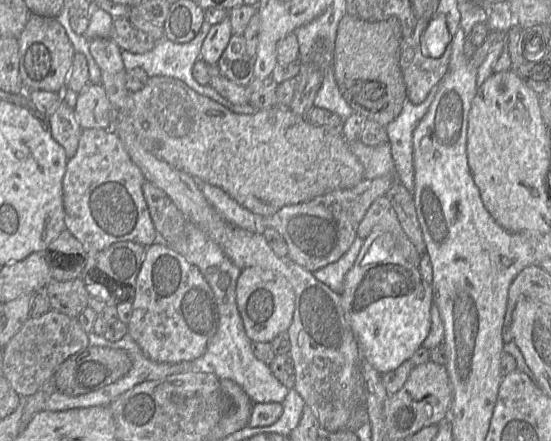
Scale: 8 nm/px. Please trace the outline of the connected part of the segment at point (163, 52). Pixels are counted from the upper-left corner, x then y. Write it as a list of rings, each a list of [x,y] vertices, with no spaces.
[[[206,20],[203,21],[201,28],[197,35],[187,43],[174,43],[167,38],[163,38],[156,41],[154,48],[143,54],[134,54],[129,51],[122,50],[121,57],[126,70],[130,70],[136,67],[142,68],[146,71],[149,77],[153,76],[169,76],[181,80],[192,90],[200,95],[206,96],[220,105],[230,110],[229,101],[222,97],[215,89],[210,85],[200,85],[193,77],[192,69],[197,59],[200,58],[200,51],[205,37],[207,36],[211,24]]]

